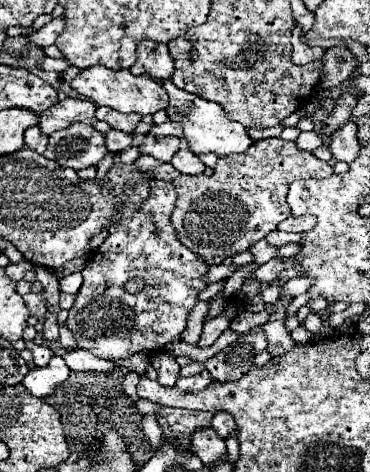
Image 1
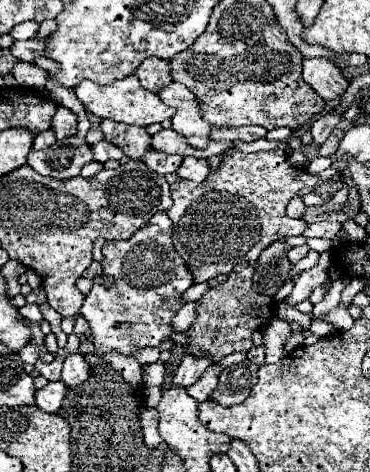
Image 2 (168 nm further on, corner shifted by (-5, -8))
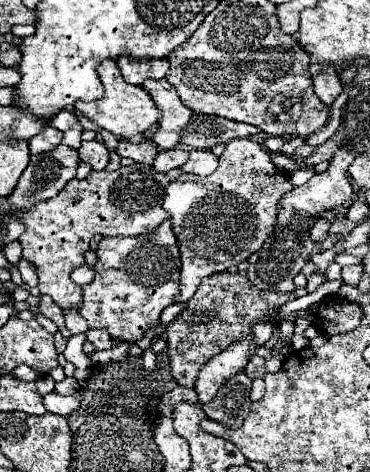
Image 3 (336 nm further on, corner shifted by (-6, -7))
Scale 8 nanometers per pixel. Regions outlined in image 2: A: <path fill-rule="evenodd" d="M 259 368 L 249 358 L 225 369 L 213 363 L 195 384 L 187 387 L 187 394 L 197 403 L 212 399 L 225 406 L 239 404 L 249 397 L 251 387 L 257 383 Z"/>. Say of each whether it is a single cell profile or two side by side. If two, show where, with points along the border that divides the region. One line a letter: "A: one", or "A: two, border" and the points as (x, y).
A: two, border (223, 368), (217, 376), (216, 386), (210, 394), (210, 398)

